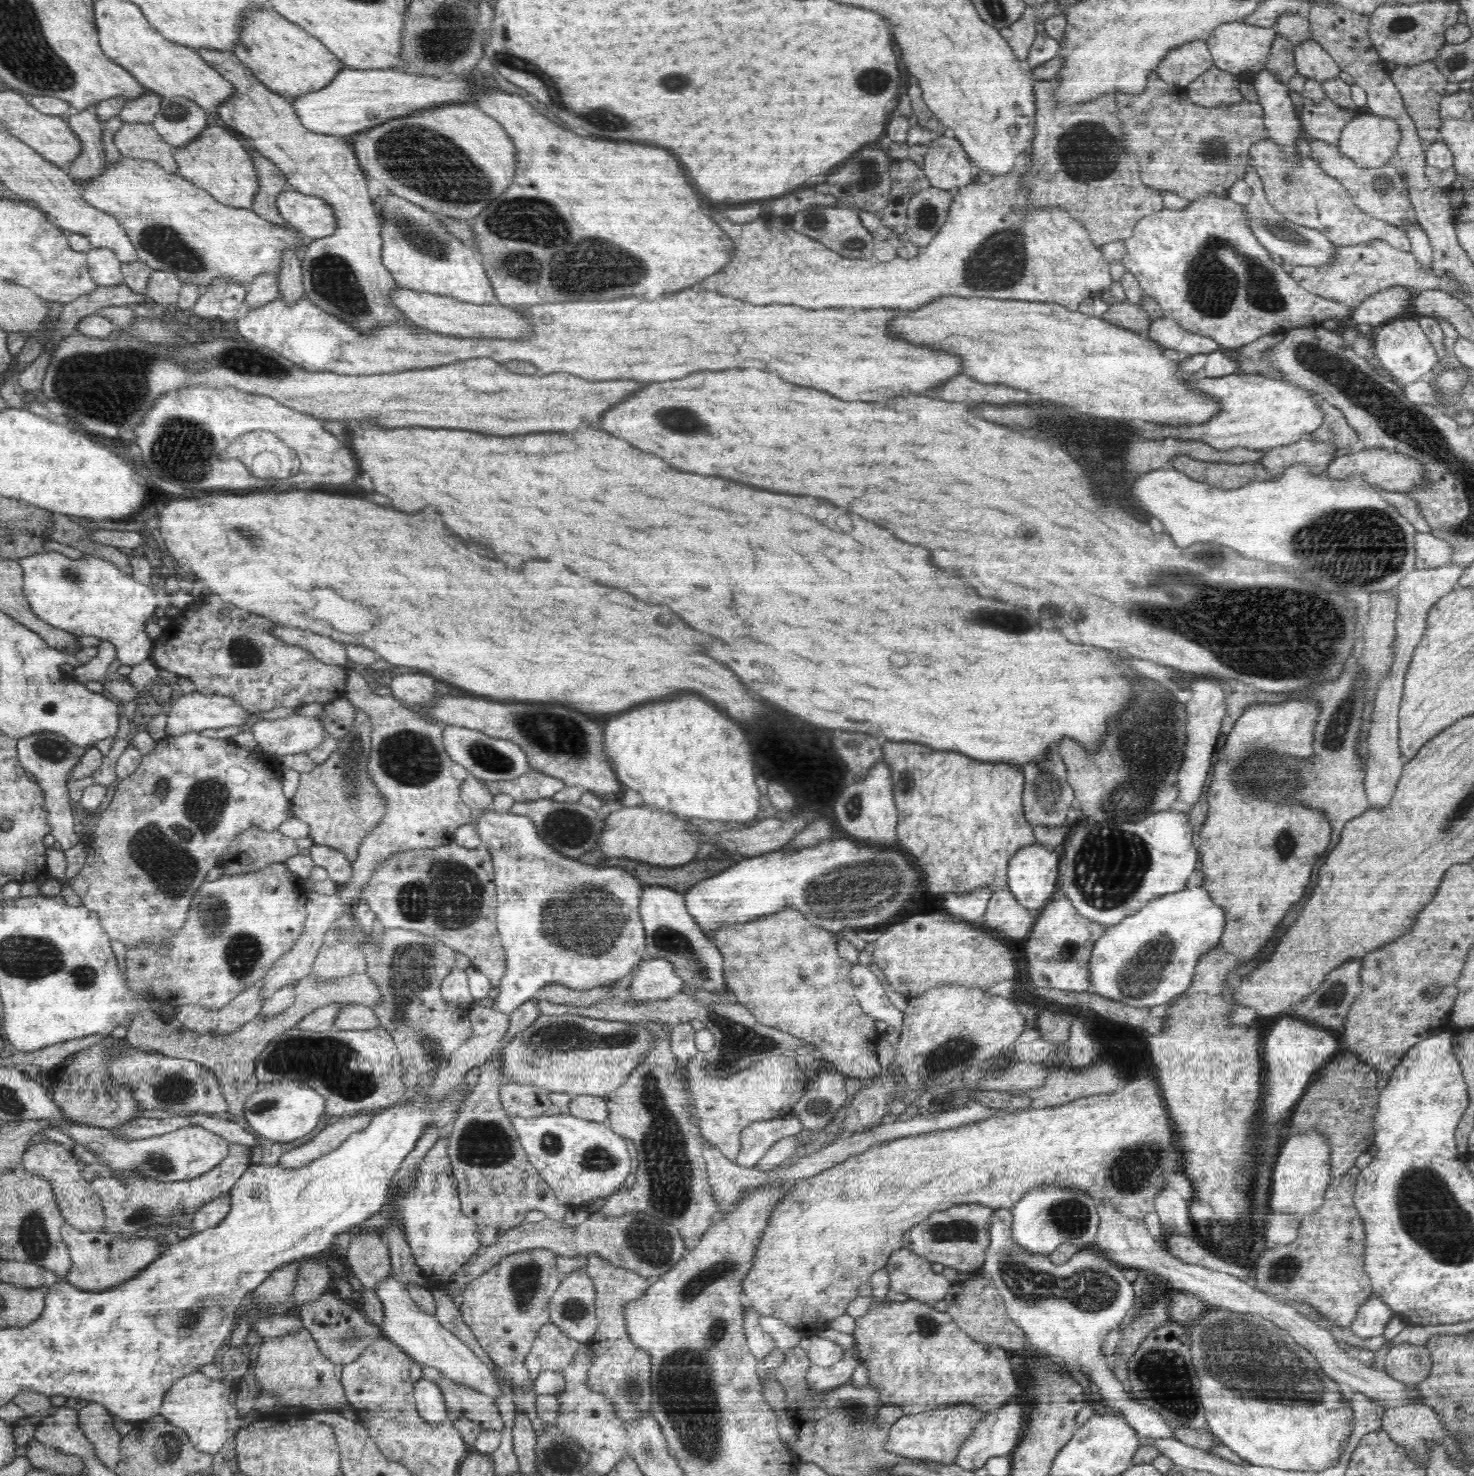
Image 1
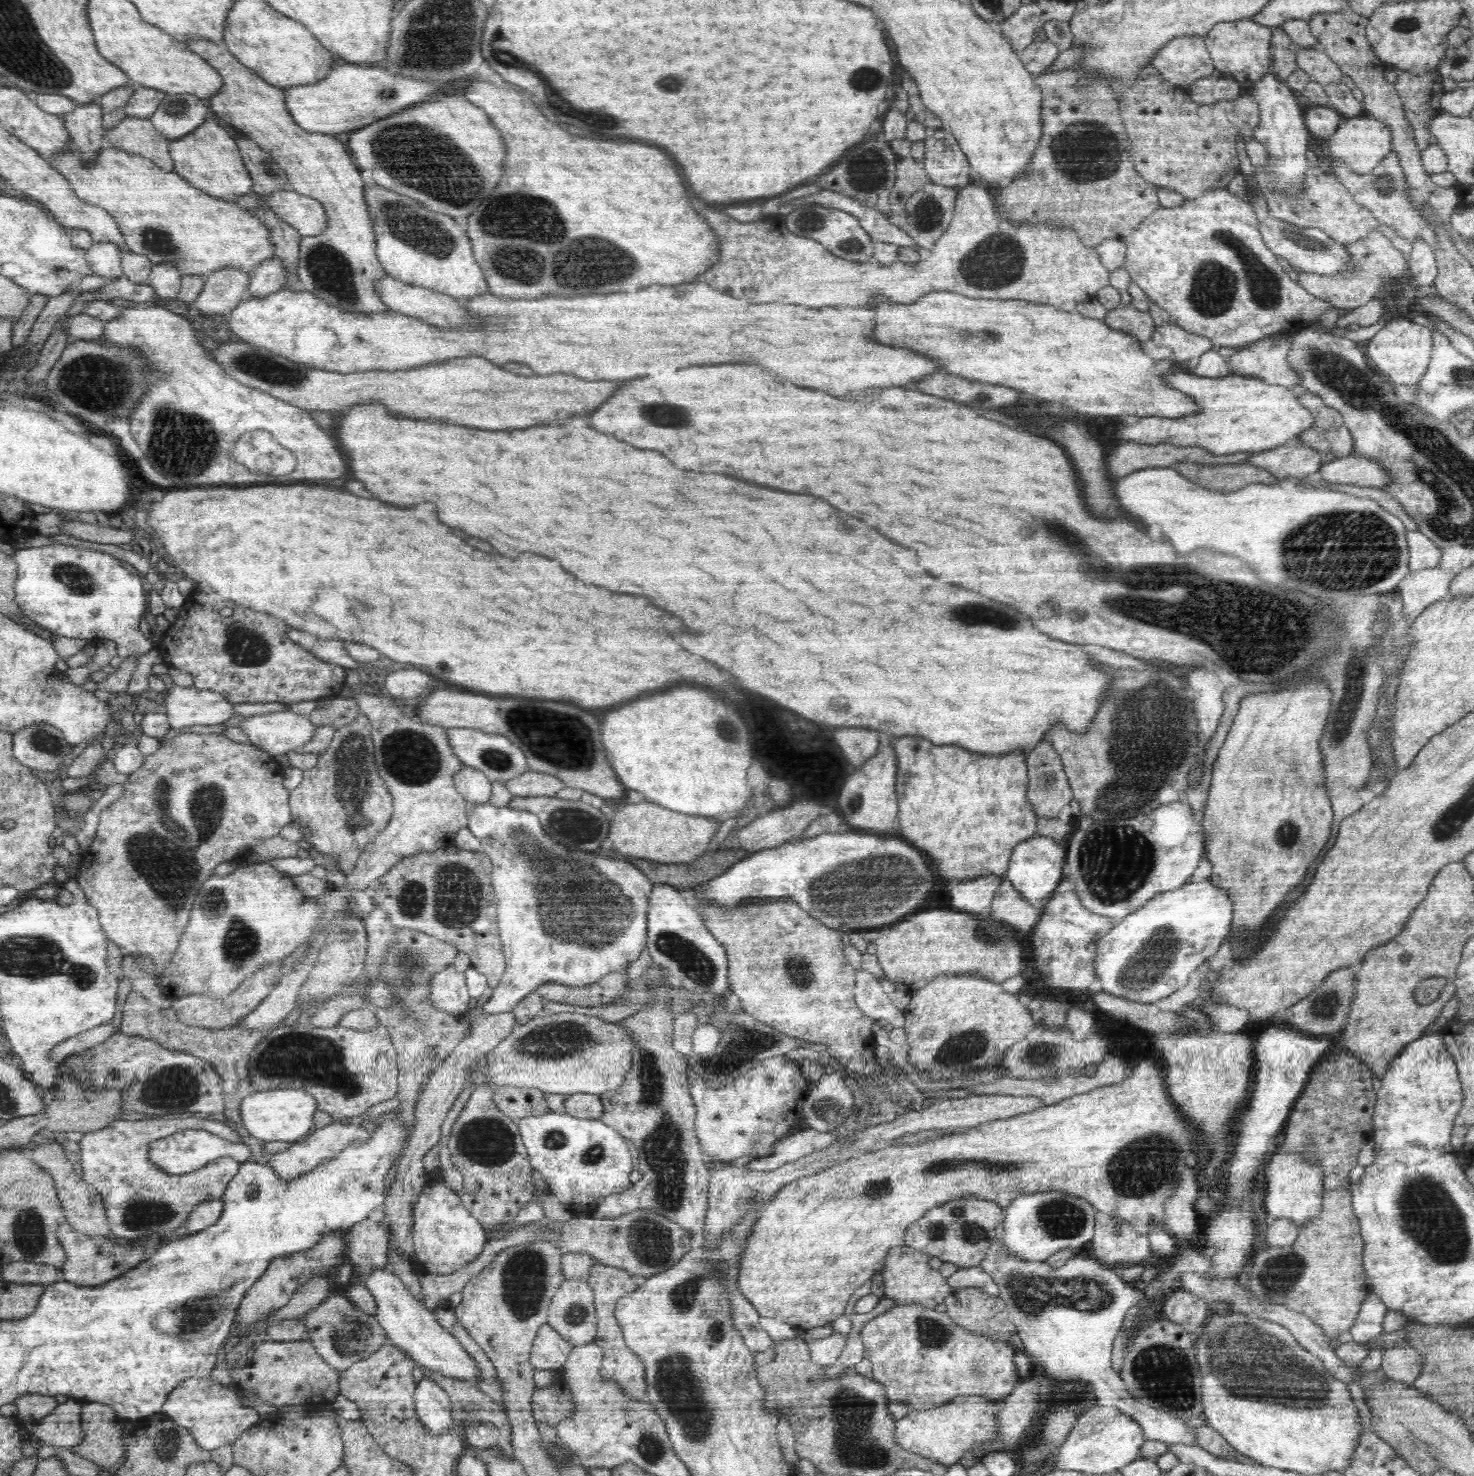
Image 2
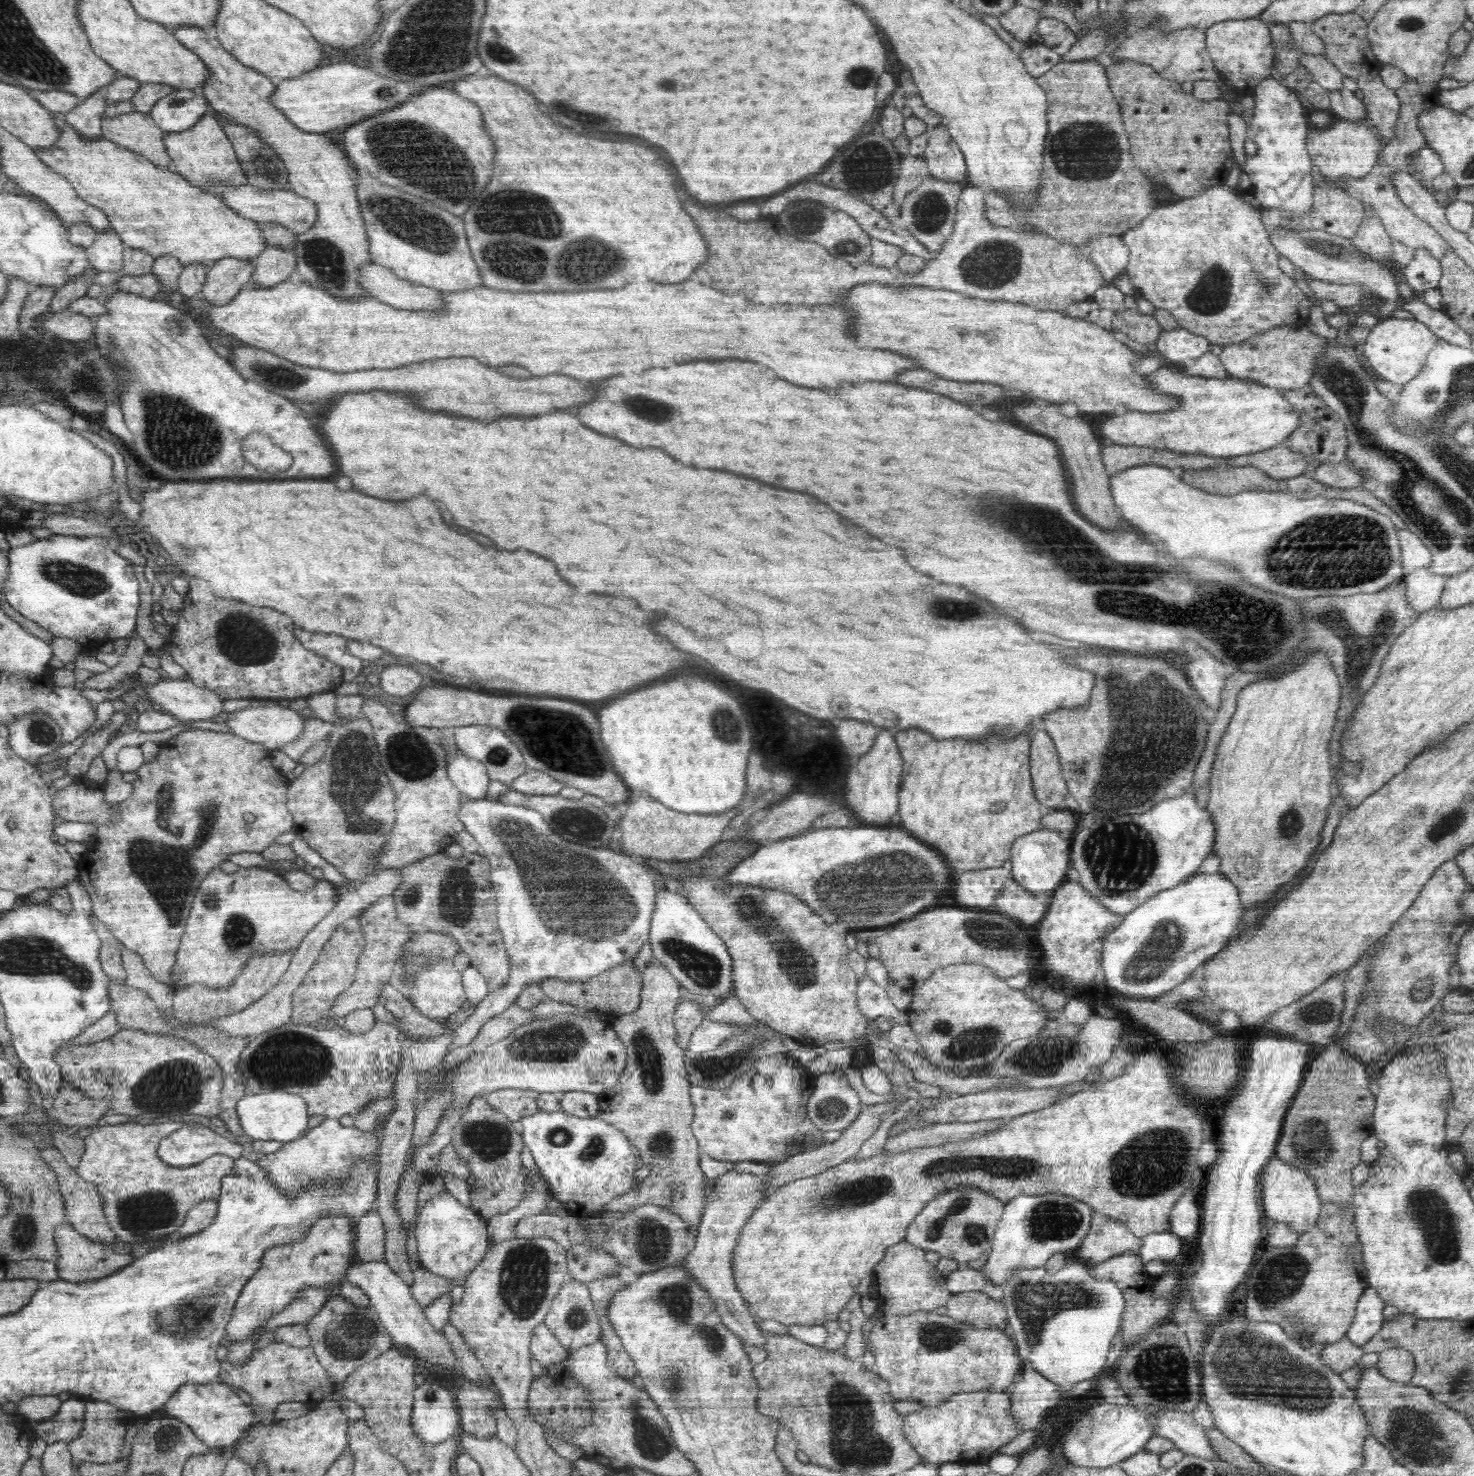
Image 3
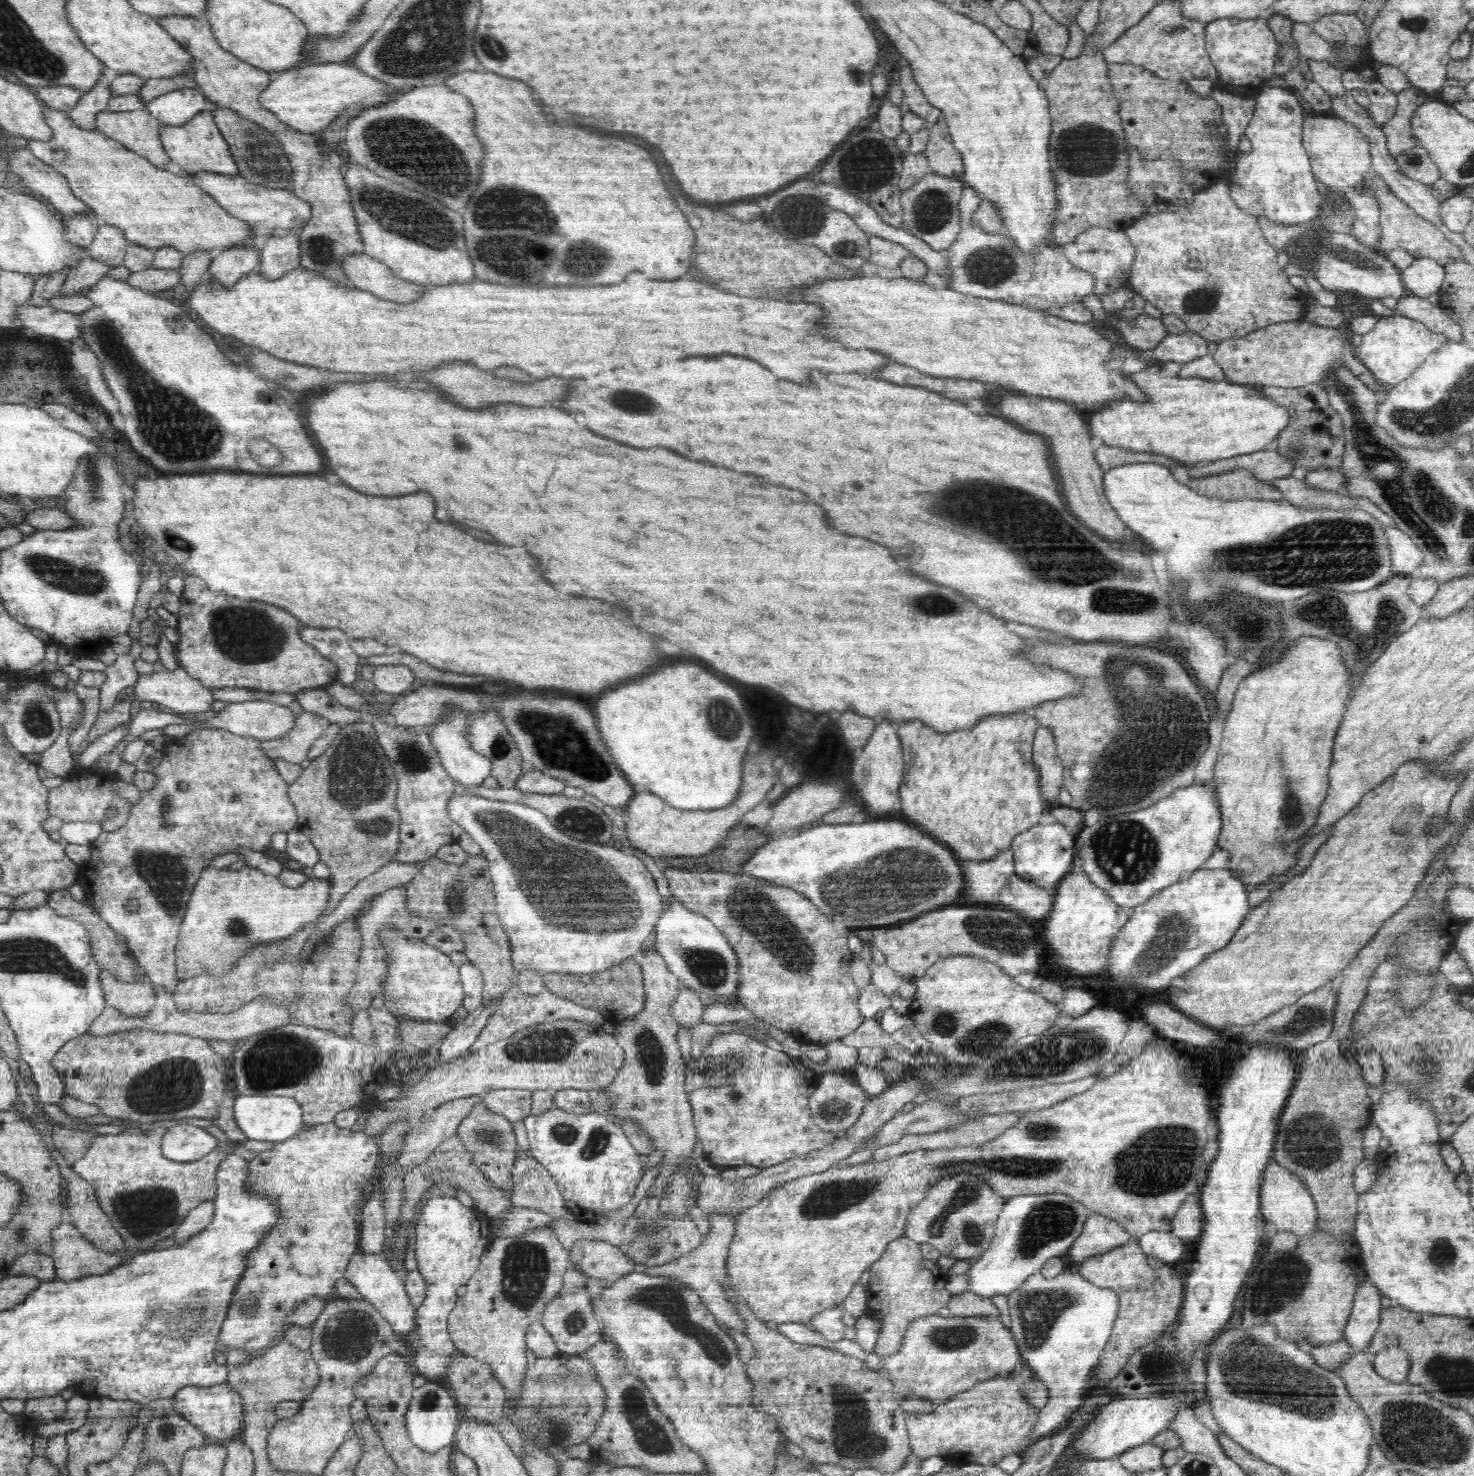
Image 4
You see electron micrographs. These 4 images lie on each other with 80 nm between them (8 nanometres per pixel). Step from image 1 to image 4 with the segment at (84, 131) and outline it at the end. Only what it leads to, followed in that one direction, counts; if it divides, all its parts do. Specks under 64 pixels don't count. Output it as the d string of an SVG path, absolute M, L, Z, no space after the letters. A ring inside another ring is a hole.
M102 76L89 91L84 92L76 106L67 114L80 128L97 130L95 125L96 116L107 109L111 98L110 85L104 82L104 77Z

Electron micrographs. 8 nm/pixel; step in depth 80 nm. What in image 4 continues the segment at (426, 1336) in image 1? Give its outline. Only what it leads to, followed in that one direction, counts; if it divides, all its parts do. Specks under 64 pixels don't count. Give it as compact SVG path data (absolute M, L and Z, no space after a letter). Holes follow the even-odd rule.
M358 1250L350 1257L346 1270L345 1279L353 1284L358 1293L364 1298L364 1302L373 1305L382 1315L389 1326L394 1330L400 1343L408 1340L409 1334L416 1328L416 1308L412 1307L408 1293L404 1285L404 1280L399 1275L392 1264L386 1260L384 1252L378 1254L362 1253Z

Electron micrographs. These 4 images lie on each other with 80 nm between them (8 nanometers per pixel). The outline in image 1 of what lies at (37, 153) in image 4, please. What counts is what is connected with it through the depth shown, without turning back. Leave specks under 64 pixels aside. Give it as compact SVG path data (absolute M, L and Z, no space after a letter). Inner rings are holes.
M120 157L115 163L107 163L102 174L96 175L91 181L86 181L82 186L78 186L78 189L80 190L82 201L86 201L94 208L102 212L107 212L116 218L120 226L126 231L130 242L134 245L138 259L146 262L152 270L172 271L180 277L182 283L194 283L198 285L200 289L208 286L214 279L232 279L232 281L238 281L248 286L257 274L262 274L262 272L278 273L281 267L281 254L286 249L294 249L294 251L302 253L304 248L306 248L307 244L311 241L311 239L306 238L301 231L291 226L289 228L284 228L283 226L272 224L260 218L251 208L245 209L223 205L207 190L194 186L192 182L182 178L179 174L168 173L154 161Z

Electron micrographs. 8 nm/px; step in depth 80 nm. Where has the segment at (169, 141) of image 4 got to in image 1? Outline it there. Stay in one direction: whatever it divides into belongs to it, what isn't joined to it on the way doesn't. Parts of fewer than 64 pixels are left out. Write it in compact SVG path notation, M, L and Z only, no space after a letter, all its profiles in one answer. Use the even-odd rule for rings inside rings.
M206 126L188 144L173 148L172 153L182 178L207 190L223 205L250 209L258 190L258 179L249 153L238 140L239 135L226 127Z

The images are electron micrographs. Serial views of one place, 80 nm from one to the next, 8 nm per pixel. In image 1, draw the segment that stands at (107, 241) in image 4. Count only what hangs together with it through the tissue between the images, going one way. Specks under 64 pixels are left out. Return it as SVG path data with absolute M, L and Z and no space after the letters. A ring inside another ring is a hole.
M92 248L86 256L86 266L96 286L113 287L123 282L121 262L112 249Z

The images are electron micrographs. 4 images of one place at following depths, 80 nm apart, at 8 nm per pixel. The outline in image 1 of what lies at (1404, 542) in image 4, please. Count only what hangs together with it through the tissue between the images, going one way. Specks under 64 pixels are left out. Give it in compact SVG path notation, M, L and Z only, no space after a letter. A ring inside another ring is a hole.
M1416 533L1413 536L1415 548L1415 568L1439 567L1448 565L1453 550L1445 540L1436 538L1432 533Z

